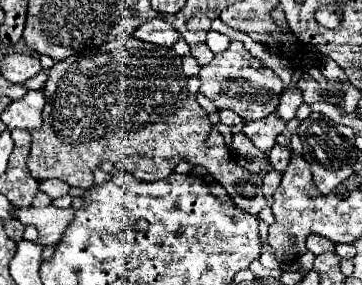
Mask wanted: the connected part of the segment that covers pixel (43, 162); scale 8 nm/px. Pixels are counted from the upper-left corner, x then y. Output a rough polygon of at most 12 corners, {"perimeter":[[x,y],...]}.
{"perimeter":[[117,38],[57,62],[27,170],[93,186],[205,166],[259,214],[173,48]]}

